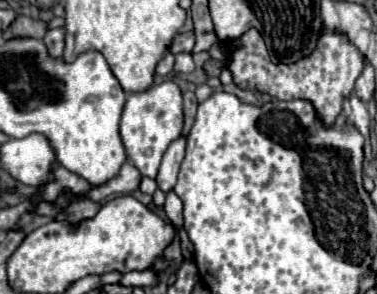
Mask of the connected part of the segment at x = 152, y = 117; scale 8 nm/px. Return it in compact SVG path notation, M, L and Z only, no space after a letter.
M173 81L151 85L145 91L129 93L123 117L121 117L121 139L127 149L129 161L141 171L141 175L155 179L159 163L169 143L175 141L183 131L183 101L181 89Z

